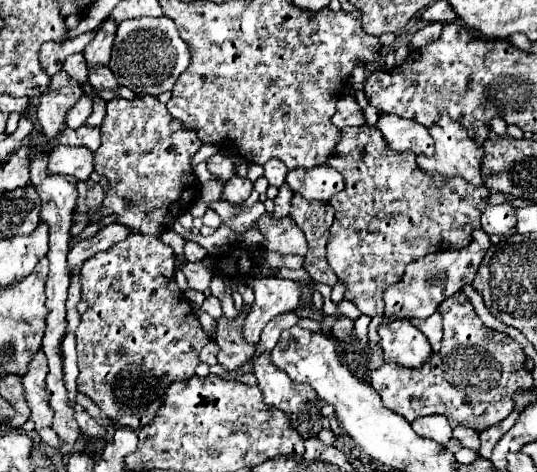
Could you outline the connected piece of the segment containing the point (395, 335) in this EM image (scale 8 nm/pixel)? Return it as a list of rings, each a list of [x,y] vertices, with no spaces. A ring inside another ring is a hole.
[[[394,320],[390,324],[378,326],[380,348],[384,352],[384,360],[418,368],[430,358],[430,344],[426,336],[410,322],[410,320]]]

